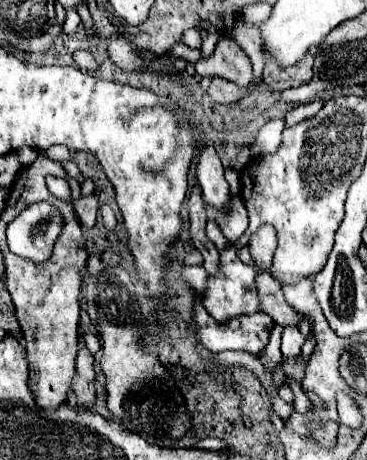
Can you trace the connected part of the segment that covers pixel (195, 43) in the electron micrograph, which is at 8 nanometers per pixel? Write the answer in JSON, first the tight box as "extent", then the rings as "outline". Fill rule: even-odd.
{"extent":[182,29,201,49],"outline":[[[187,29],[183,33],[182,42],[191,49],[199,49],[201,47],[201,35],[197,29]]]}

